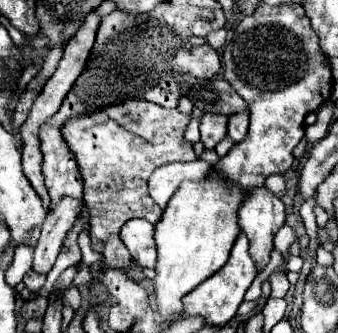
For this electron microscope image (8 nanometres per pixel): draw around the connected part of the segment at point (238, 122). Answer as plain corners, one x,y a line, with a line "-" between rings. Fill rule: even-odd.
237,112
237,116
229,118
229,136
233,142
239,142
245,138
249,126
249,112

